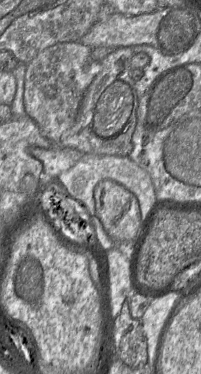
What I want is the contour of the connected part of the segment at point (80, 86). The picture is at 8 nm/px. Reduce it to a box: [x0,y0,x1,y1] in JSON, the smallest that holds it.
[25,41,101,144]

